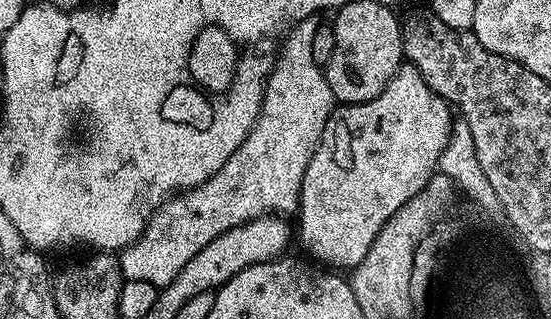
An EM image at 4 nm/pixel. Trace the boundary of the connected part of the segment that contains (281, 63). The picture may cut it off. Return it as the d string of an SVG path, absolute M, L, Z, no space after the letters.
M307 17L303 21L298 21L287 34L278 50L271 75L265 82L263 105L259 109L259 118L256 119L254 127L208 181L196 185L186 194L187 214L176 223L175 234L168 241L151 242L147 241L148 239L140 239L122 250L118 262L126 280L145 279L145 283L165 286L189 259L193 259L193 255L197 255L197 251L201 251L201 247L217 239L217 235L237 225L243 225L244 222L251 221L254 217L268 214L270 211L283 211L279 209L287 209L290 205L291 207L298 206L305 171L325 131L325 123L331 117L331 112L337 108L335 96L327 82L327 74L317 64L311 50L313 31L317 31L319 24L320 22L315 17Z

